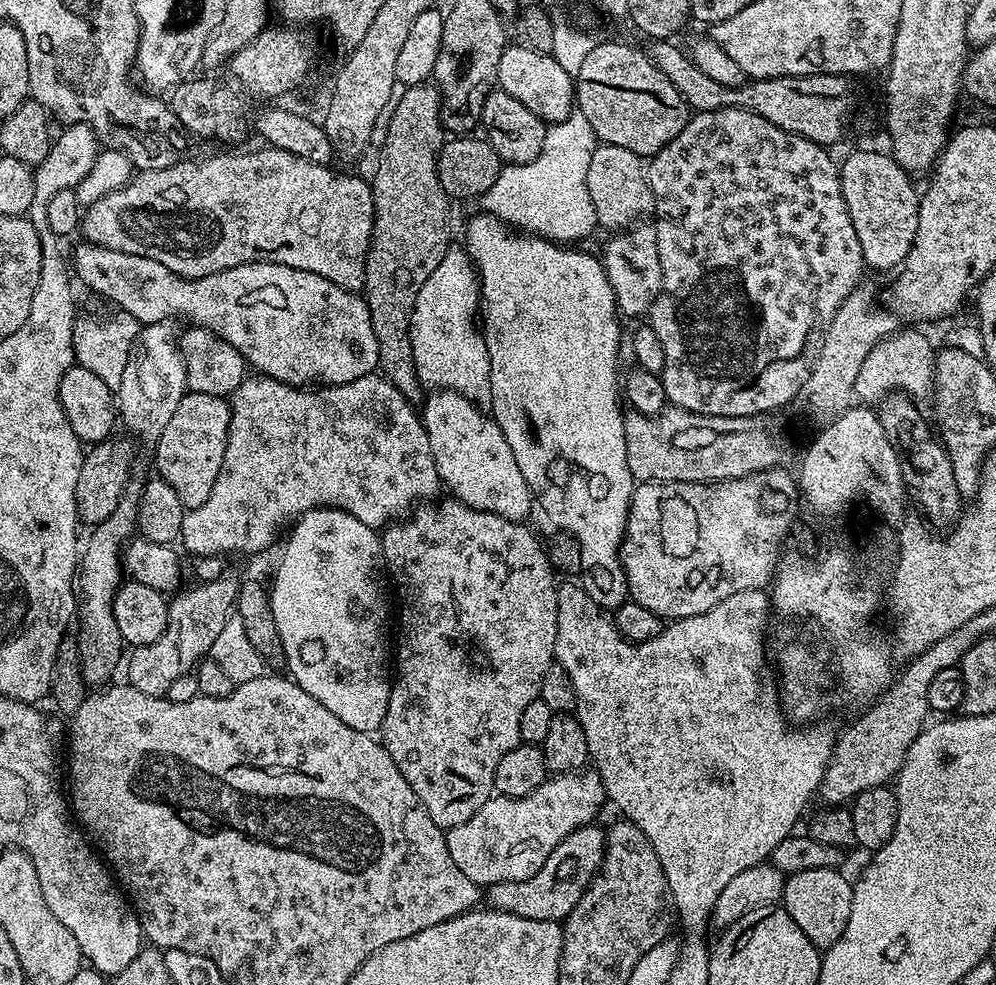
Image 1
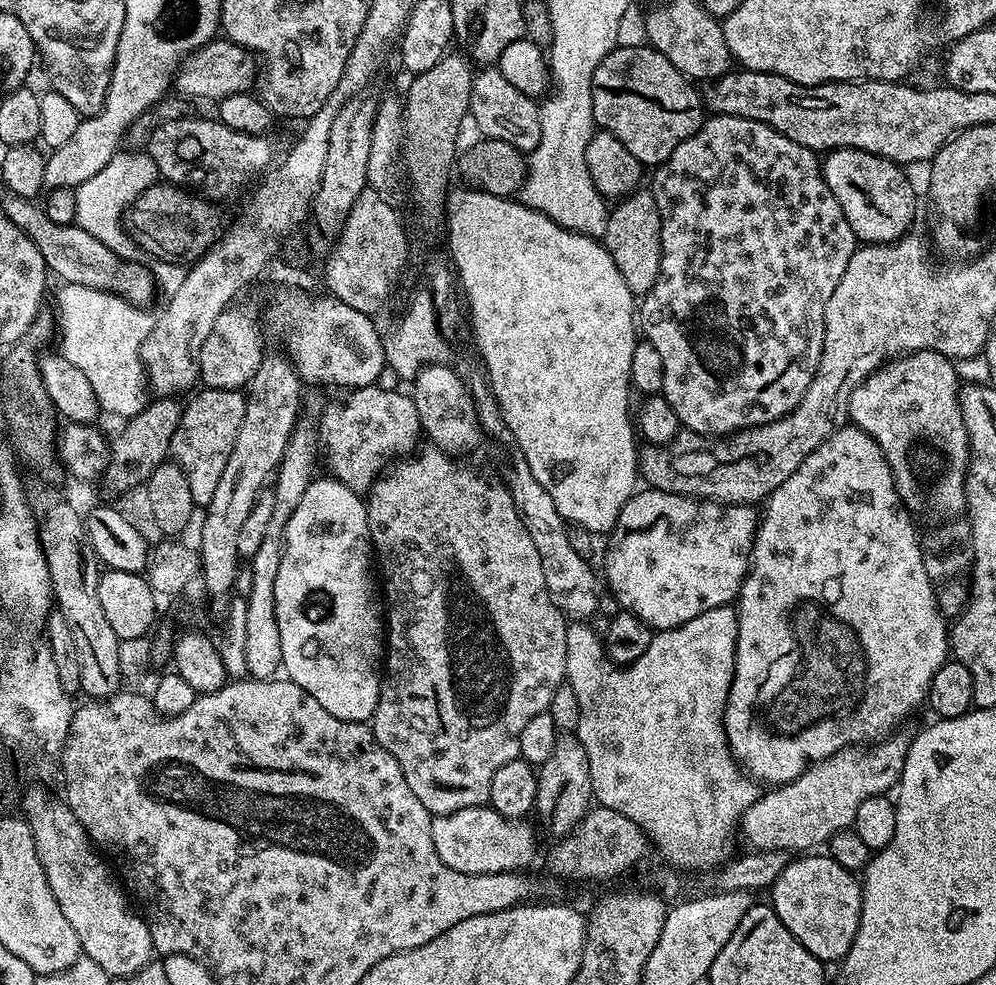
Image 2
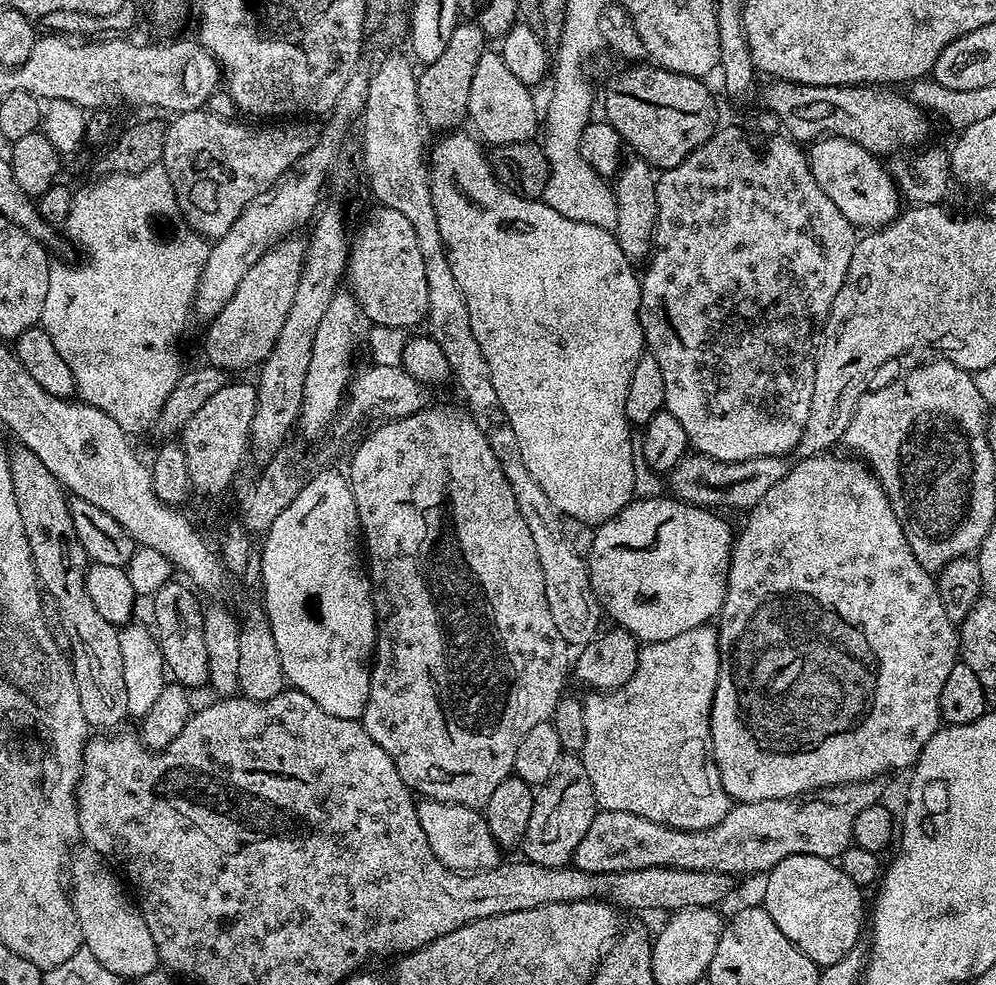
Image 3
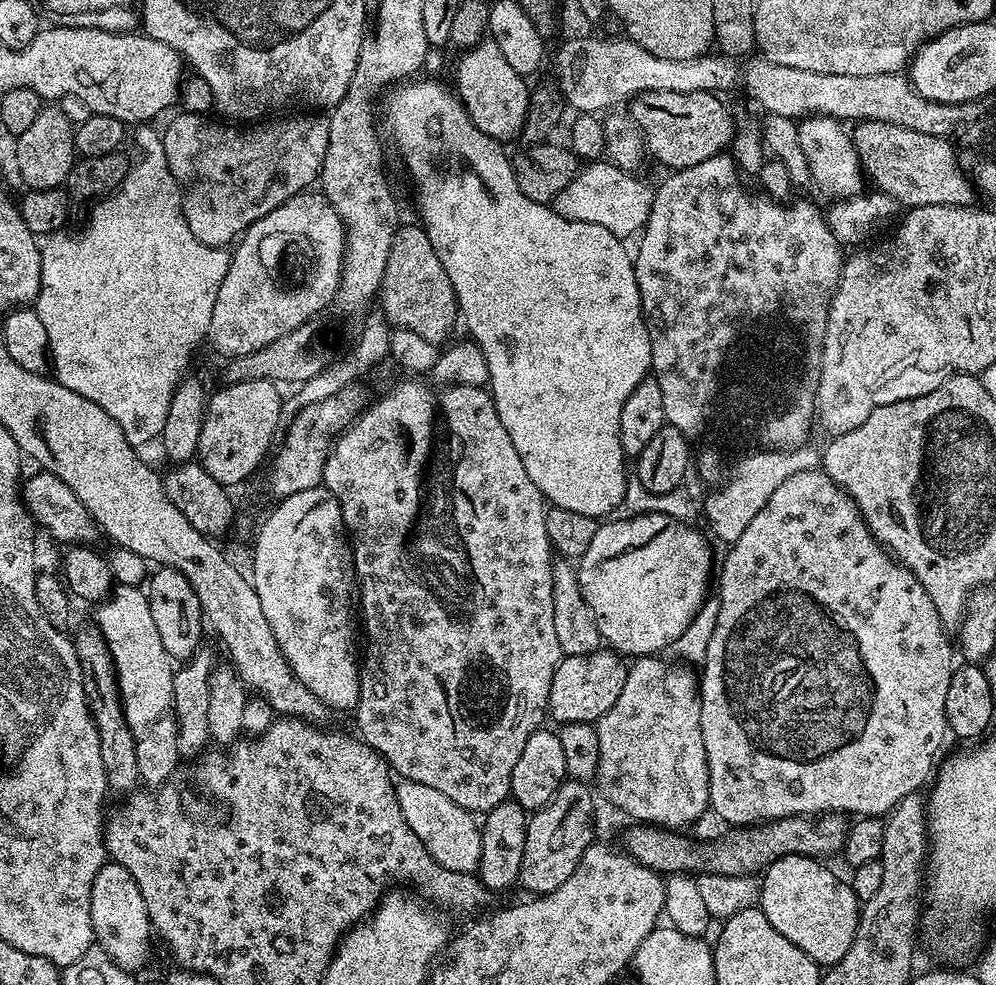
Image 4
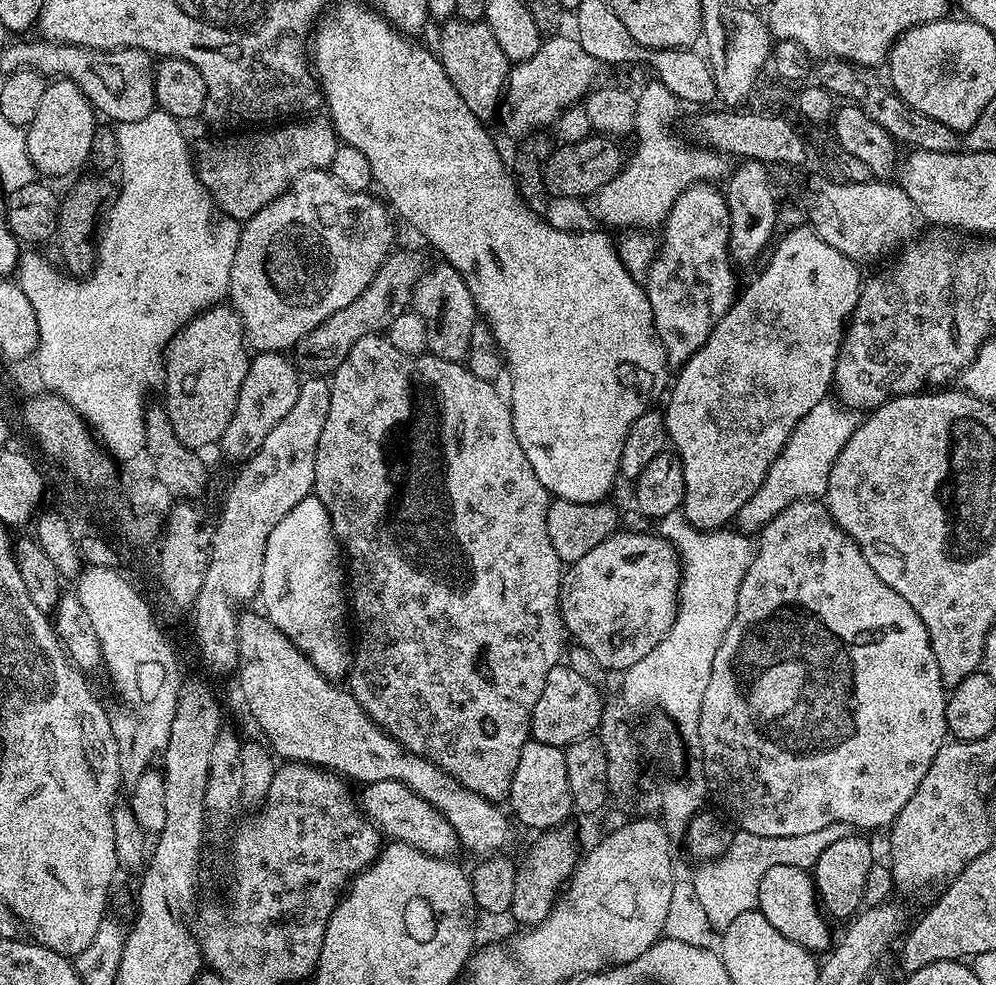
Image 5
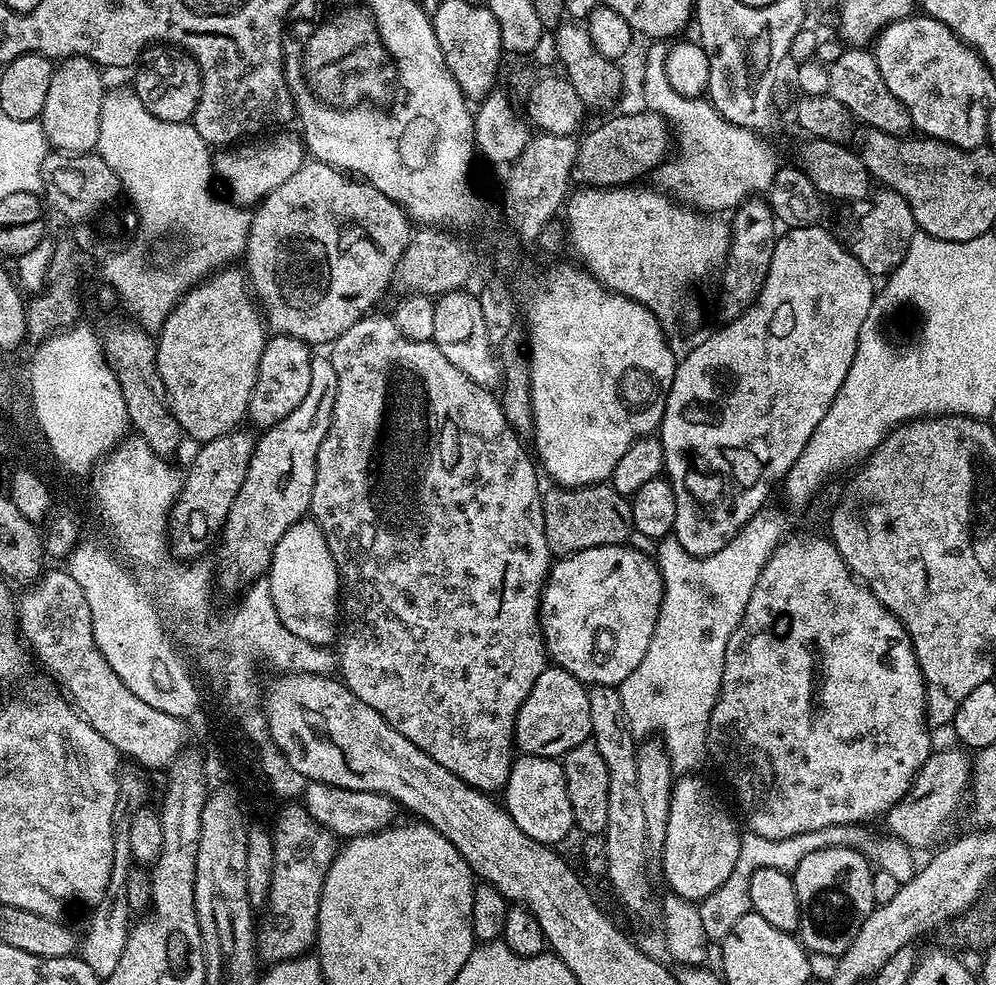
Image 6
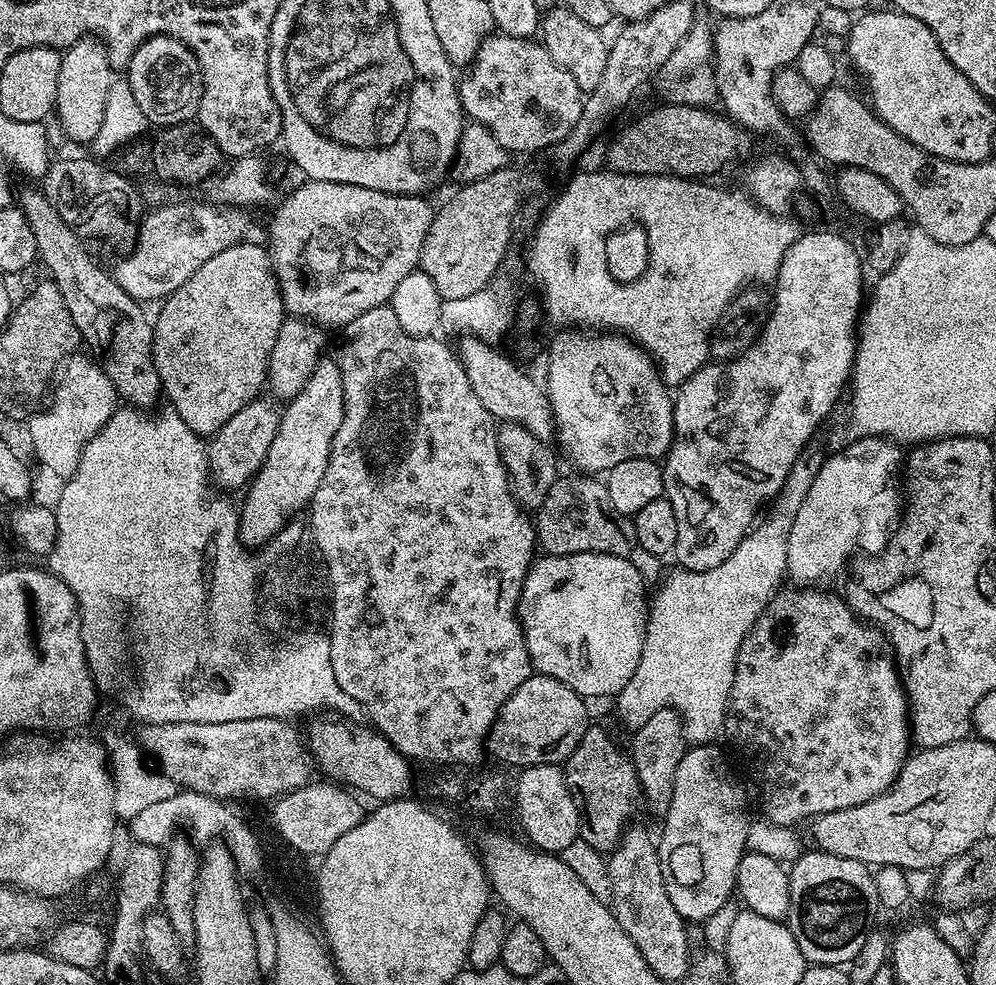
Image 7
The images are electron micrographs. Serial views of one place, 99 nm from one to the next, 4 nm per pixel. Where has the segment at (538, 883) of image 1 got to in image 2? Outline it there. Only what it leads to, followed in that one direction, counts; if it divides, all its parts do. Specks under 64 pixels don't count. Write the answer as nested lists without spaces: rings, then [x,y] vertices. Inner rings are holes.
[[[589,807],[576,826],[555,841],[548,856],[548,868],[560,880],[612,880],[628,872],[647,852],[650,841],[642,829],[618,810]]]

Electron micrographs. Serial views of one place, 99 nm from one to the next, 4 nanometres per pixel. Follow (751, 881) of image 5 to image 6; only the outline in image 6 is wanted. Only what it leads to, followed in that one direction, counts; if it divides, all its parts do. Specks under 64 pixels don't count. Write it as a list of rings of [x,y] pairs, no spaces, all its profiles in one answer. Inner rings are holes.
[[[831,824],[822,830],[807,831],[806,834],[798,834],[793,838],[768,839],[762,838],[753,832],[745,831],[741,835],[738,860],[730,878],[726,880],[712,895],[699,903],[704,931],[711,941],[719,942],[734,928],[734,923],[745,916],[752,909],[750,902],[750,878],[758,869],[780,868],[784,871],[793,872],[799,862],[807,855],[816,850],[826,848],[848,848],[863,853],[865,857],[881,871],[894,876],[901,884],[910,882],[918,870],[914,864],[913,851],[908,845],[901,842],[891,834],[880,836],[870,829],[871,827],[859,824]]]

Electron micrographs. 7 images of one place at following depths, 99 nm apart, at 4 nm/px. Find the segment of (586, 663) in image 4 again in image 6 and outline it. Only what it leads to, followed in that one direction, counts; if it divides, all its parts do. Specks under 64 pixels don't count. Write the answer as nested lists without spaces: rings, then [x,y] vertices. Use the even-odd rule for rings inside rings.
[[[545,667],[516,715],[515,747],[525,756],[563,758],[574,746],[589,743],[591,734],[586,685],[561,668]]]

